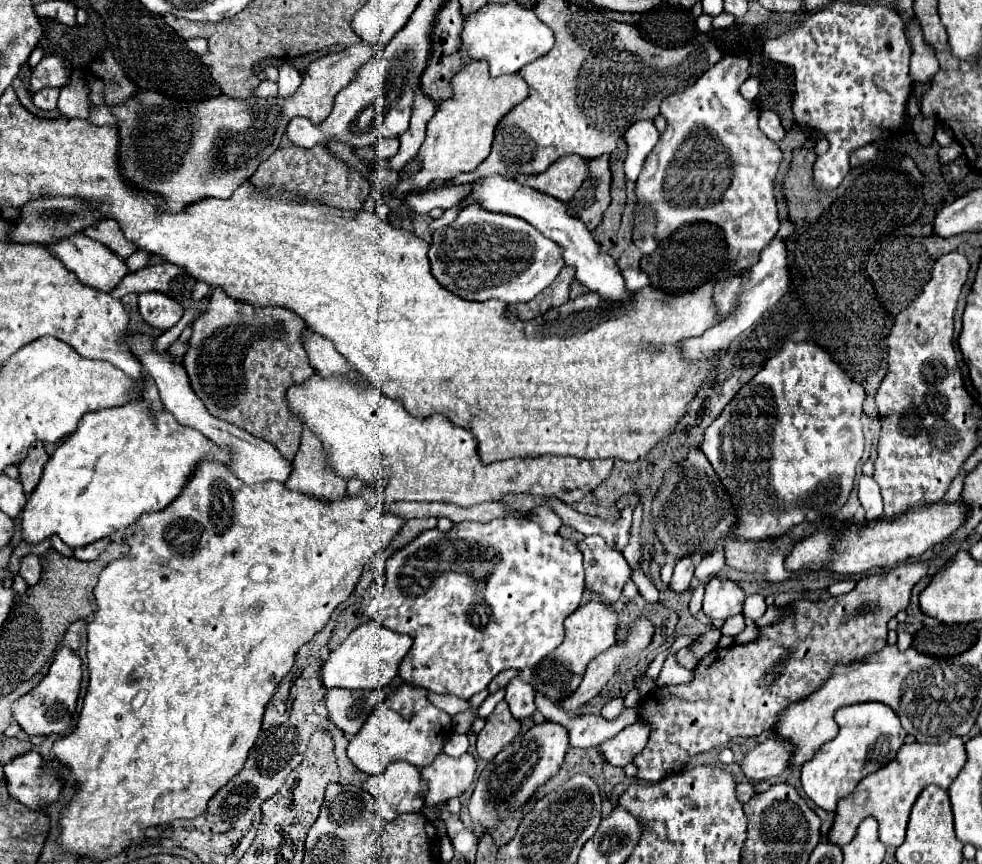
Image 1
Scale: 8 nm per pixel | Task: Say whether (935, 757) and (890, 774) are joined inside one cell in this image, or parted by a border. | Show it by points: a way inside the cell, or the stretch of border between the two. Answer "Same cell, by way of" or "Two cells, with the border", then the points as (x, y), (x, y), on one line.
Same cell, by way of (904, 789)

